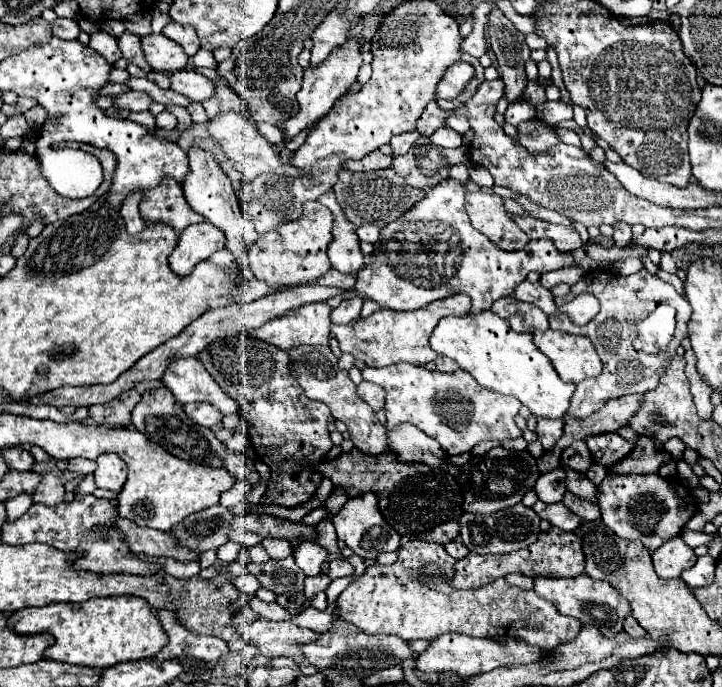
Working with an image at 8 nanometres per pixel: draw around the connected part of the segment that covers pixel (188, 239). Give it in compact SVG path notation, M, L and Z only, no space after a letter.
M201 222L191 224L179 234L179 242L169 256L169 266L177 276L189 276L191 270L225 246L225 234L217 226Z

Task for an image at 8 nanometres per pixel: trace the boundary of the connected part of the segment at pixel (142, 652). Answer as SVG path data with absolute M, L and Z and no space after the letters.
M109 596L91 598L83 604L47 604L43 608L25 608L9 616L9 628L19 634L47 632L55 638L55 644L45 650L45 660L107 668L119 662L133 662L153 658L167 644L167 634L153 614L147 600L137 596Z

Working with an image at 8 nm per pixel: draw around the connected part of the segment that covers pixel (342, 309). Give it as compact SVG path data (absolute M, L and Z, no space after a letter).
M353 296L349 300L343 300L337 308L333 308L331 320L335 324L349 324L351 320L357 320L359 312L361 312L361 304L363 304L361 296Z

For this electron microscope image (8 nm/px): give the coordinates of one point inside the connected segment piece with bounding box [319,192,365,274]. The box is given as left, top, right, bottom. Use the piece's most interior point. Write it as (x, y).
(345, 255)

